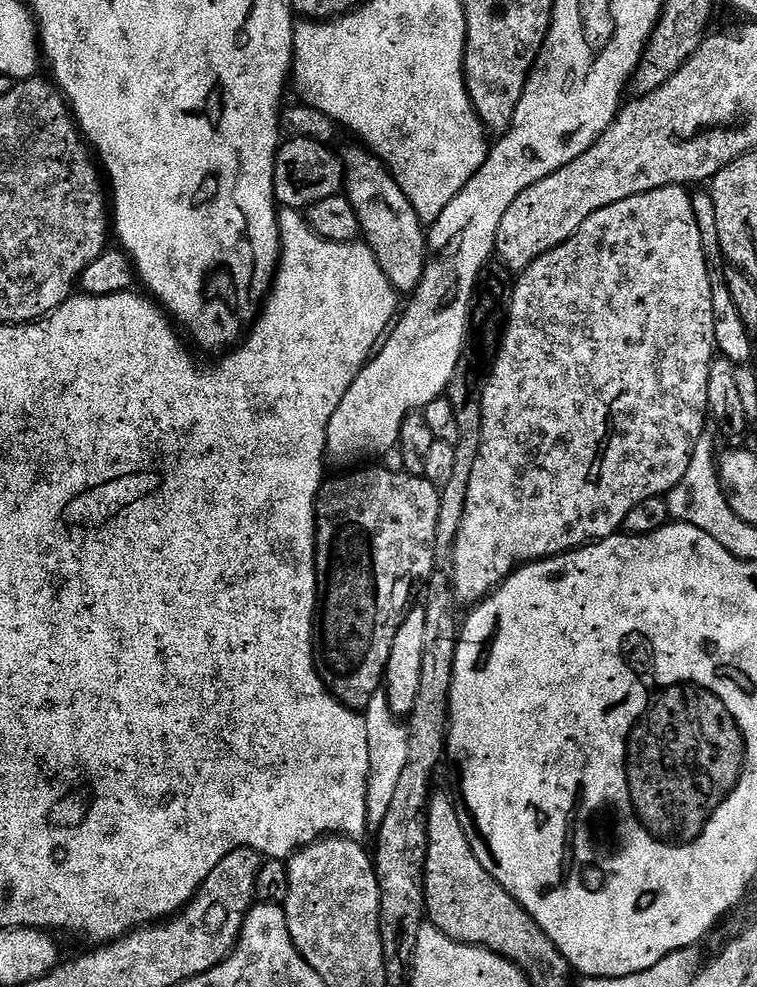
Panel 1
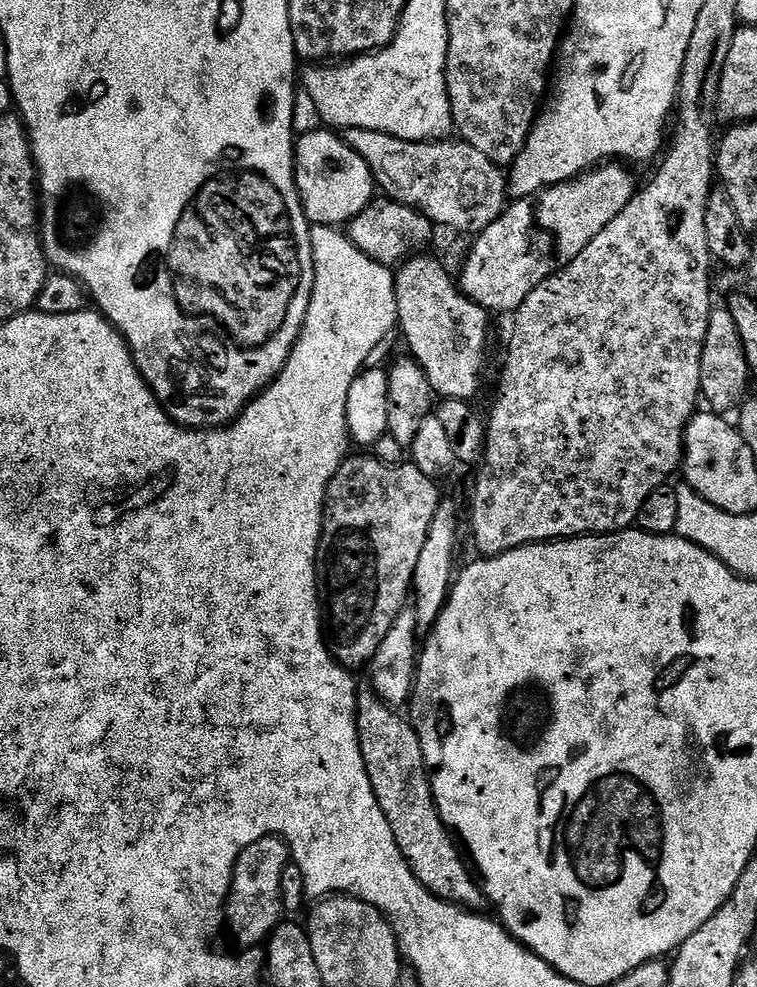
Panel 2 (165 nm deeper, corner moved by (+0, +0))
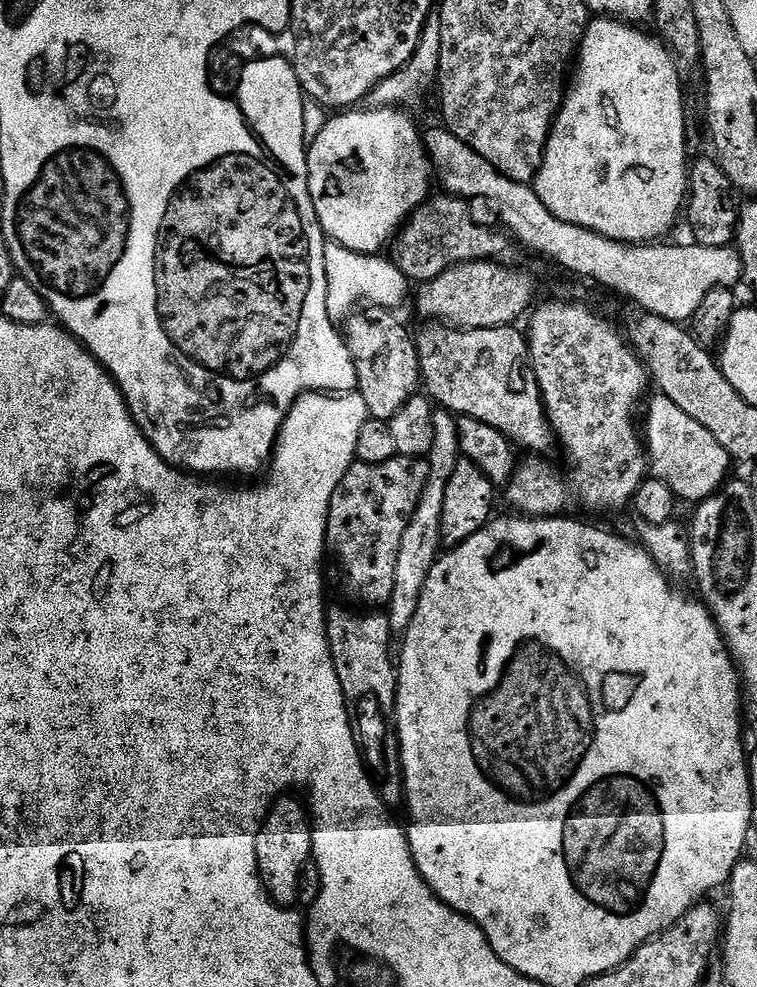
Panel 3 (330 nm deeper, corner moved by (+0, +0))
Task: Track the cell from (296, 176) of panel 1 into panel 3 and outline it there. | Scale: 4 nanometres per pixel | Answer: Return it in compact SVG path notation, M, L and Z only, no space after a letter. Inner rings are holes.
M376 108L372 112L356 112L360 110L344 110L336 116L316 137L311 137L308 144L308 189L310 198L314 202L314 210L318 214L318 222L322 226L325 237L329 241L342 245L355 252L376 254L387 249L393 243L394 237L404 227L404 221L420 208L429 199L432 184L434 185L434 169L432 161L428 159L428 149L424 147L421 129L416 129L416 124L411 120L407 111L398 108Z

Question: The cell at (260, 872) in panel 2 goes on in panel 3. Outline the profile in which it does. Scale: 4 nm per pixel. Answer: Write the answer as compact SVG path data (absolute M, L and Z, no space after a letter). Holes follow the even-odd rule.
M281 798L268 811L256 839L256 853L261 866L266 866L268 895L281 906L299 905L300 883L306 866L313 863L312 822L309 809L300 800Z

